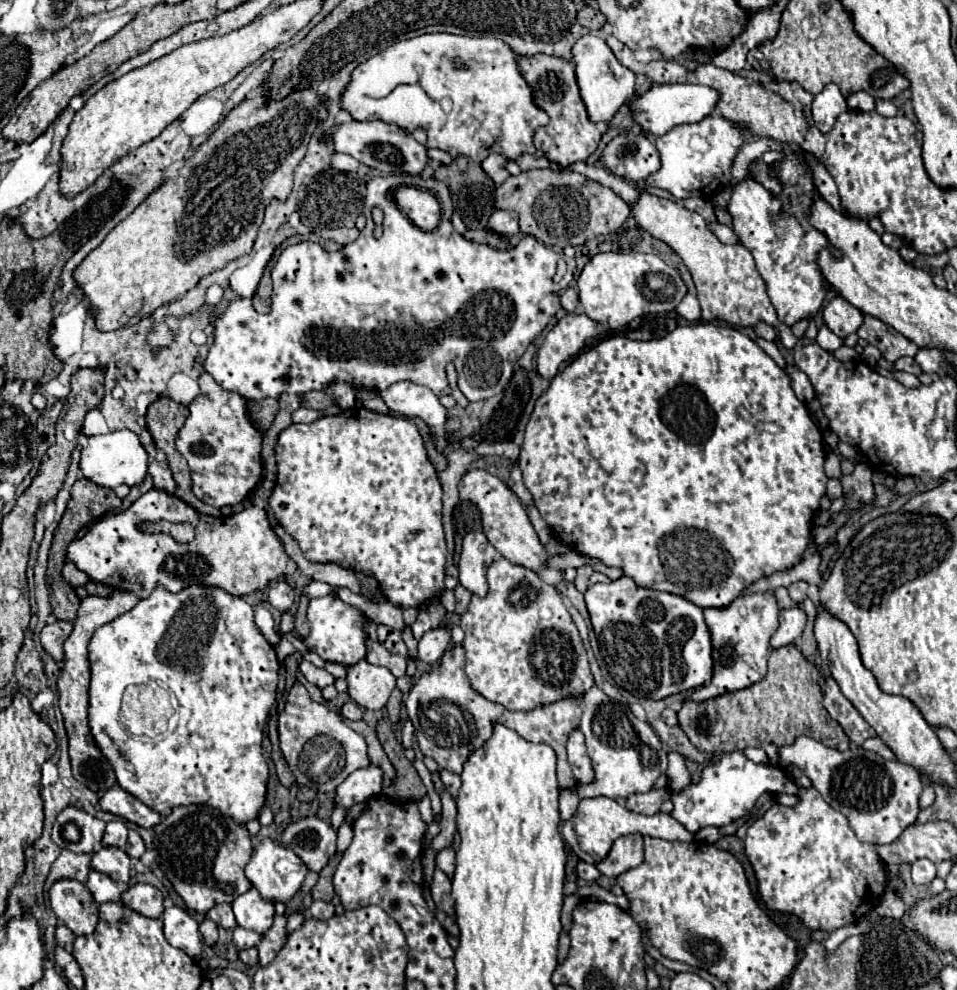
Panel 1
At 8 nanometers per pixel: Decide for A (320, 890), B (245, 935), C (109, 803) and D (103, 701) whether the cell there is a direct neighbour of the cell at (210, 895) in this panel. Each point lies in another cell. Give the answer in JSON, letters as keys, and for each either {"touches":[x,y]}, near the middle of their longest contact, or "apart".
{"A":"apart","B":"apart","C":{"touches":[158,822]},"D":{"touches":[208,805]}}

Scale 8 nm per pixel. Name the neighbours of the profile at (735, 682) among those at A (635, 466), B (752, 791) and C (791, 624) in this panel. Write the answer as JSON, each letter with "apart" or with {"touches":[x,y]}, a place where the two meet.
{"A":{"touches":[724,606]},"B":"apart","C":{"touches":[776,629]}}

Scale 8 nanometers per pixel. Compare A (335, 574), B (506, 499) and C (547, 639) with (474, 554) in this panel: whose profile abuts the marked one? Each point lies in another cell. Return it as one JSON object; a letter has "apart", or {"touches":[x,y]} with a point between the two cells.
{"A":"apart","B":{"touches":[490,543]},"C":{"touches":[487,580]}}

